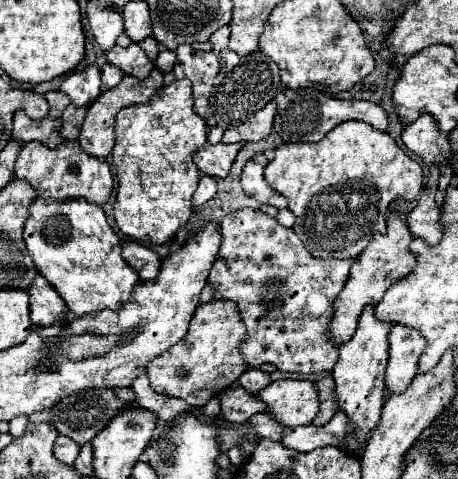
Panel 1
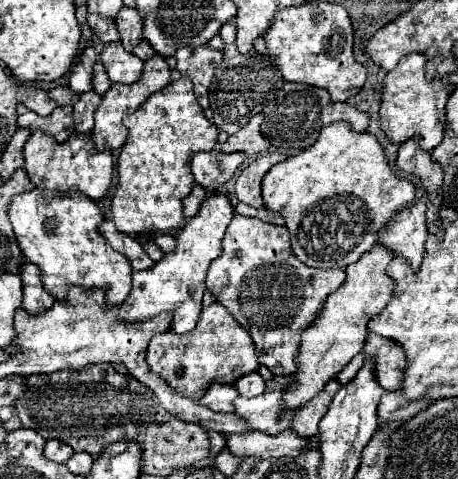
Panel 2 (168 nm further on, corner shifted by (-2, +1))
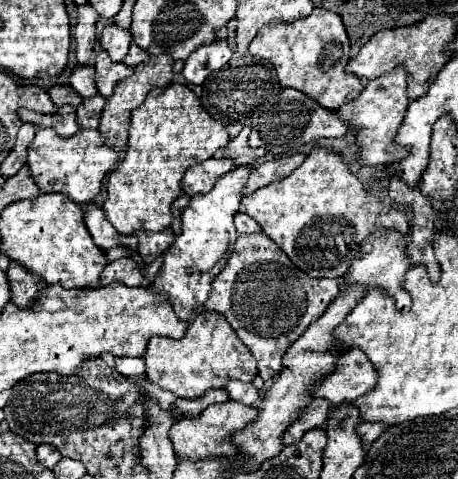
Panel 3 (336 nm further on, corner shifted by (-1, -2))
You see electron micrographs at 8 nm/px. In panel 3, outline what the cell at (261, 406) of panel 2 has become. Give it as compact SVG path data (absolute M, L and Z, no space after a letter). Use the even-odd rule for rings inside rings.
M226 401L226 403L216 403L214 407L208 407L200 419L180 419L174 423L174 427L168 433L168 437L174 445L174 455L178 459L196 461L196 459L206 459L206 457L218 459L218 457L228 457L230 453L236 453L238 449L232 447L230 433L252 423L254 415L256 415L254 407Z

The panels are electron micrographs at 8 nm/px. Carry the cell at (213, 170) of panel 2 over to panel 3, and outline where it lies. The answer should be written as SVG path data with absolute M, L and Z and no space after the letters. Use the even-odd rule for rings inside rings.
M206 159L202 163L196 163L192 165L180 185L182 185L182 191L186 195L196 195L196 193L208 193L214 183L226 175L230 169L234 169L234 161L232 159Z

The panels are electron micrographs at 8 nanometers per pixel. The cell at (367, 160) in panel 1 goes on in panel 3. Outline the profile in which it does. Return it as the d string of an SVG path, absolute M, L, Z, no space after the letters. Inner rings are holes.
M314 147L306 161L290 177L270 183L242 201L242 211L260 223L262 231L310 277L338 279L348 271L360 243L378 227L408 233L406 211L384 205L376 193L366 191L362 181L348 169L342 155Z

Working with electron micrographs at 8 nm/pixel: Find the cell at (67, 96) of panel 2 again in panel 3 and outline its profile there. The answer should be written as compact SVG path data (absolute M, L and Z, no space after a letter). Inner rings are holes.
M54 85L48 89L48 93L50 93L50 99L56 103L56 107L62 107L62 105L78 107L82 101L82 97L70 85Z

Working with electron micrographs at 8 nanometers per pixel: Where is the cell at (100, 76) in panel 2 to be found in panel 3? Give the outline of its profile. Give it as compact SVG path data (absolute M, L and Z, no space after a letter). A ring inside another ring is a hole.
M76 65L72 75L68 77L68 83L82 97L94 97L98 93L96 87L94 87L94 67L92 65Z

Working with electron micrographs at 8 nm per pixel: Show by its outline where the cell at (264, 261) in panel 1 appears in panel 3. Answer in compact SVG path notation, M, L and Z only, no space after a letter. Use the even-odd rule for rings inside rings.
M240 235L224 271L212 281L204 309L216 311L228 319L258 361L258 375L264 381L272 381L280 373L286 349L326 311L338 297L338 291L338 281L312 279L296 269L268 235Z

